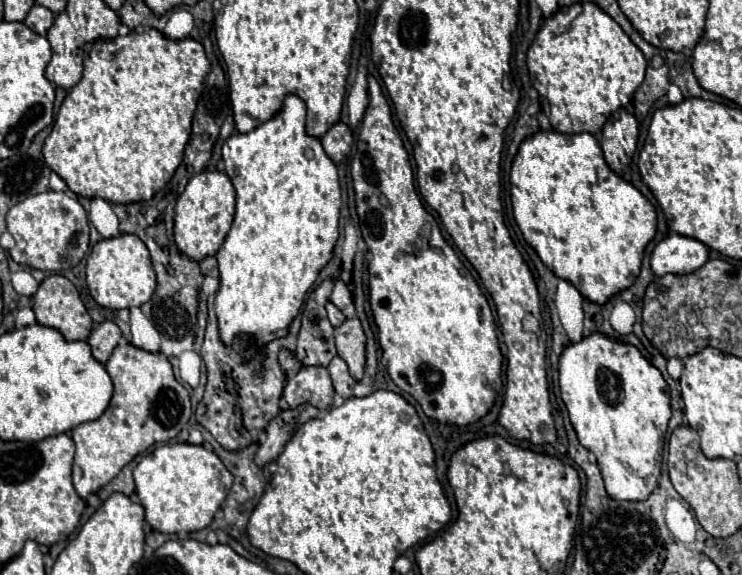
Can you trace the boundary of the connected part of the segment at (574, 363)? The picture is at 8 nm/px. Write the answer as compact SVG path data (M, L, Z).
M592 334L580 344L568 344L559 361L559 386L562 400L568 408L570 422L584 448L596 454L604 486L610 498L642 502L658 486L656 464L660 464L660 450L672 415L670 388L660 370L654 368L634 346L614 342L604 334Z

